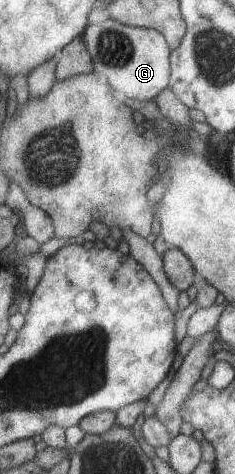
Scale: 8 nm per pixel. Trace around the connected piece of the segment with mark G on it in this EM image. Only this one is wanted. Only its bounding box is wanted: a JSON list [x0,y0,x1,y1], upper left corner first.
[81,18,172,101]

